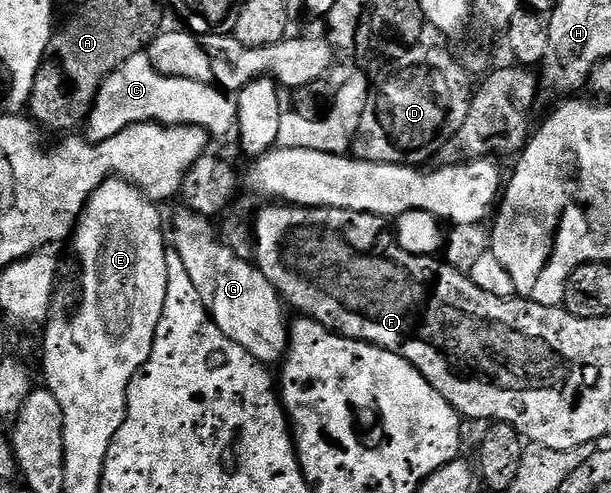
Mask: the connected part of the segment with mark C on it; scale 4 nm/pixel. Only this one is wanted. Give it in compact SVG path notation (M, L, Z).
M146 52L133 55L105 79L87 120L86 138L102 143L132 124L157 122L166 126L202 127L214 138L231 135L237 122L237 102L220 88L191 78L161 74Z

